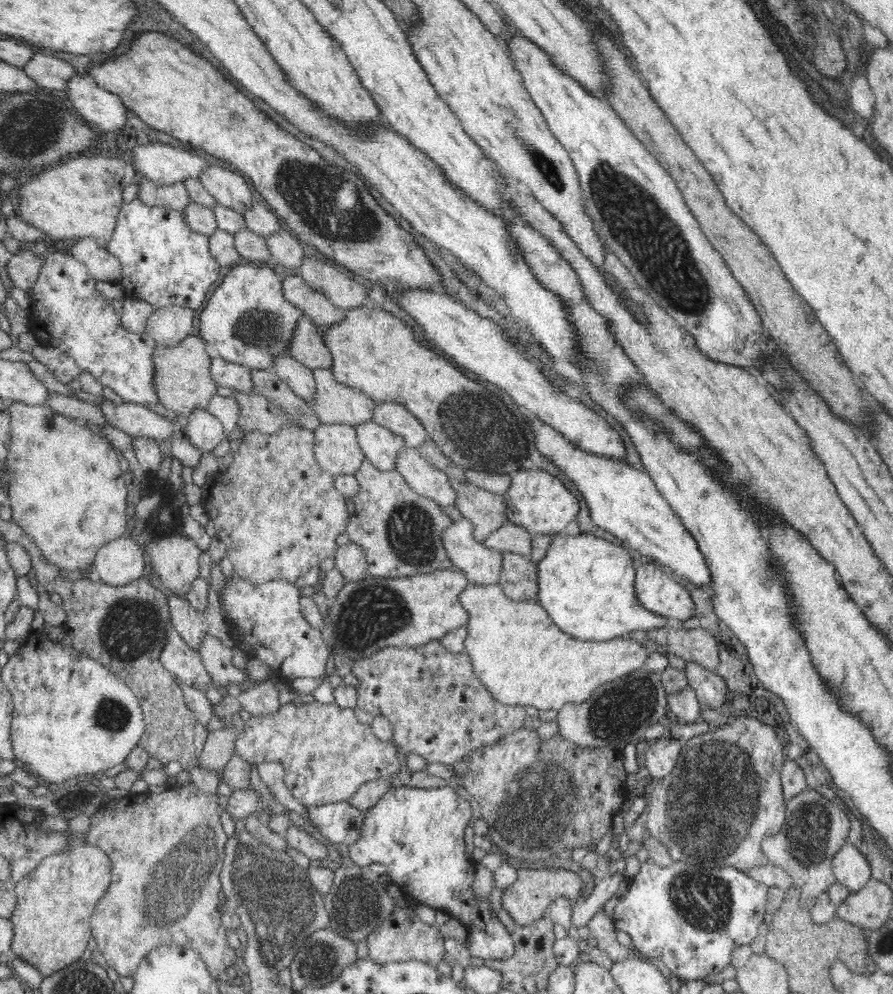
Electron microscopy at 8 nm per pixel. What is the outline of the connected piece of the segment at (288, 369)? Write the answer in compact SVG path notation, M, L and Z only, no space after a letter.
M276 355L273 358L275 373L302 399L311 399L316 390L313 372L292 355Z

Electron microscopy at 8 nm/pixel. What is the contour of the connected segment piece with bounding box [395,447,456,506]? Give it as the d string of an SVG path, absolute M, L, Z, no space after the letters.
M404 447L396 455L395 469L414 492L442 506L454 504L456 493L448 475L427 462L415 447Z

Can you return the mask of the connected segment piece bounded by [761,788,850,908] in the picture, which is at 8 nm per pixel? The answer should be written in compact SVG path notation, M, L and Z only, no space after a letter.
M811 788L788 801L785 813L786 820L779 832L762 840L762 852L769 864L787 871L793 886L799 888L801 904L810 908L815 898L836 882L831 862L845 843L850 821L840 805L832 804Z

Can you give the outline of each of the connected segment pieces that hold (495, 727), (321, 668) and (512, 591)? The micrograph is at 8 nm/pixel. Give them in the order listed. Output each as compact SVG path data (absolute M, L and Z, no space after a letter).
M438 640L427 642L418 648L409 646L388 646L374 652L373 656L359 659L352 668L356 678L357 707L367 710L372 716L382 715L393 726L392 742L403 756L413 752L430 764L452 765L462 760L466 752L486 746L496 740L496 734L520 731L527 716L524 706L506 705L498 702L490 691L478 681L472 671L470 656L466 652L454 655Z
M235 572L232 579L226 579L220 594L231 635L240 644L251 645L252 659L258 657L268 666L280 670L280 674L289 680L317 679L325 674L330 650L323 641L321 631L312 627L302 615L300 598L300 591L293 583L274 579L264 584L253 584Z
M502 553L502 570L498 585L514 601L538 599L538 564L530 558Z

